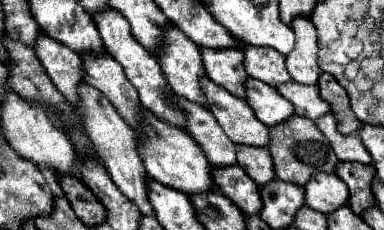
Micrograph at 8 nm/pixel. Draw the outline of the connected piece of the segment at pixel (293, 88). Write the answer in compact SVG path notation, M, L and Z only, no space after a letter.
M288 83L286 87L280 87L278 93L282 97L286 97L294 109L296 115L300 117L308 117L310 121L318 121L320 117L328 115L332 109L330 105L320 97L320 89L318 87L310 87L310 85L298 85L298 83Z

